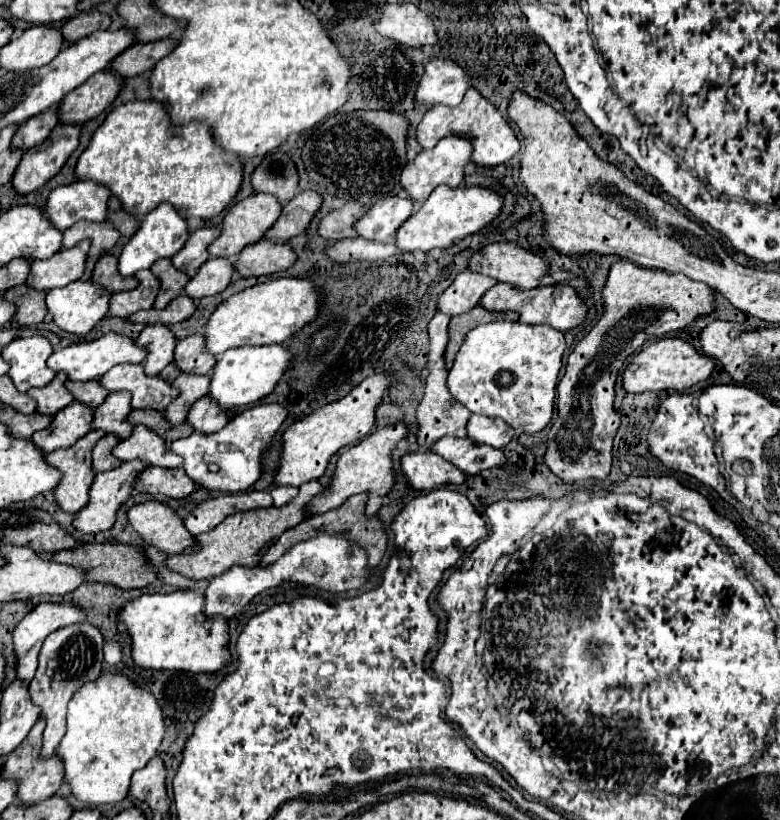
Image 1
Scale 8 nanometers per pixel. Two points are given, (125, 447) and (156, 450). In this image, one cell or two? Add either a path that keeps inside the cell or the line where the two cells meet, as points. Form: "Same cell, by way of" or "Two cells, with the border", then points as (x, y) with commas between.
Same cell, by way of (144, 445)

